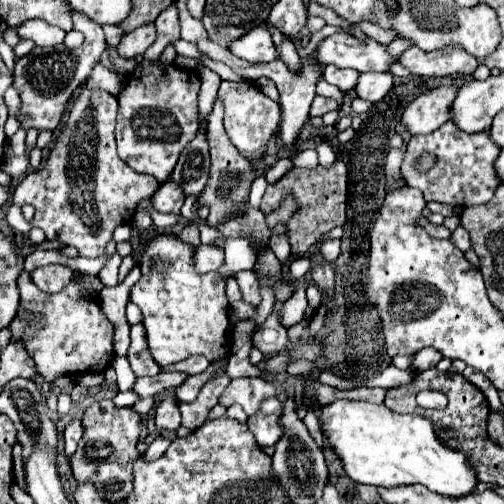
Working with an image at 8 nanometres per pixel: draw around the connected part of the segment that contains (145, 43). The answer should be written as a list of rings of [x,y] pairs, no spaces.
[[[149,22],[149,24],[143,24],[139,26],[137,30],[129,32],[125,38],[121,38],[117,50],[121,56],[125,58],[135,58],[139,54],[143,54],[155,40],[157,36],[157,30],[155,30],[155,22]]]

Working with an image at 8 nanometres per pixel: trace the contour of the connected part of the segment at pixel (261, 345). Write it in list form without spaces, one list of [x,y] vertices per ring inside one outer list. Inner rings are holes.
[[[275,302],[269,318],[253,334],[253,346],[261,350],[265,356],[279,354],[287,346],[287,330],[279,320],[281,308],[283,308],[283,302]]]

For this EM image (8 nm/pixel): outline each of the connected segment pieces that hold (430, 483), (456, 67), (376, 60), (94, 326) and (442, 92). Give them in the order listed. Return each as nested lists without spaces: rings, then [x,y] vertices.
[[[335,400],[319,406],[319,424],[329,448],[339,456],[343,472],[361,484],[401,486],[423,484],[443,496],[465,496],[477,486],[471,462],[465,454],[445,448],[433,432],[433,424],[417,414],[397,414],[385,404],[361,400]]]
[[[411,46],[399,56],[399,64],[405,66],[411,72],[411,76],[473,74],[473,70],[479,66],[477,58],[469,56],[463,48],[457,46],[433,52],[423,52],[417,46]]]
[[[345,32],[321,40],[315,48],[315,56],[321,64],[355,68],[359,72],[387,72],[389,62],[397,60],[387,54],[385,44],[379,44],[371,38],[359,44],[355,36]]]
[[[23,270],[17,278],[17,290],[21,302],[13,322],[9,324],[11,340],[25,346],[29,356],[35,360],[39,374],[47,382],[65,374],[97,374],[111,366],[115,358],[113,324],[103,314],[97,298],[83,296],[81,284],[75,278],[61,292],[45,294],[33,284],[29,272]]]
[[[441,86],[417,96],[407,106],[401,118],[401,124],[405,126],[409,136],[429,134],[437,130],[441,124],[445,124],[449,120],[449,104],[453,102],[455,94],[457,88]]]

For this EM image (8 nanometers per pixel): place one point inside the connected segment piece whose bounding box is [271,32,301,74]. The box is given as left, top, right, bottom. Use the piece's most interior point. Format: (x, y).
(286, 51)

